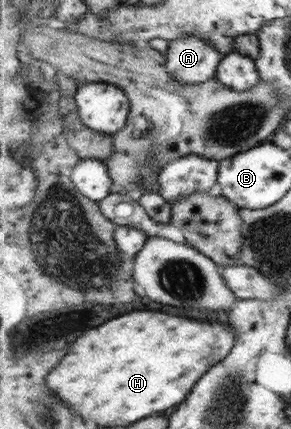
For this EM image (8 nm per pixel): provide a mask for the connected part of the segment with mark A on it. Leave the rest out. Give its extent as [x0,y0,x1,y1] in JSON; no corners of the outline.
[167,36,224,84]

